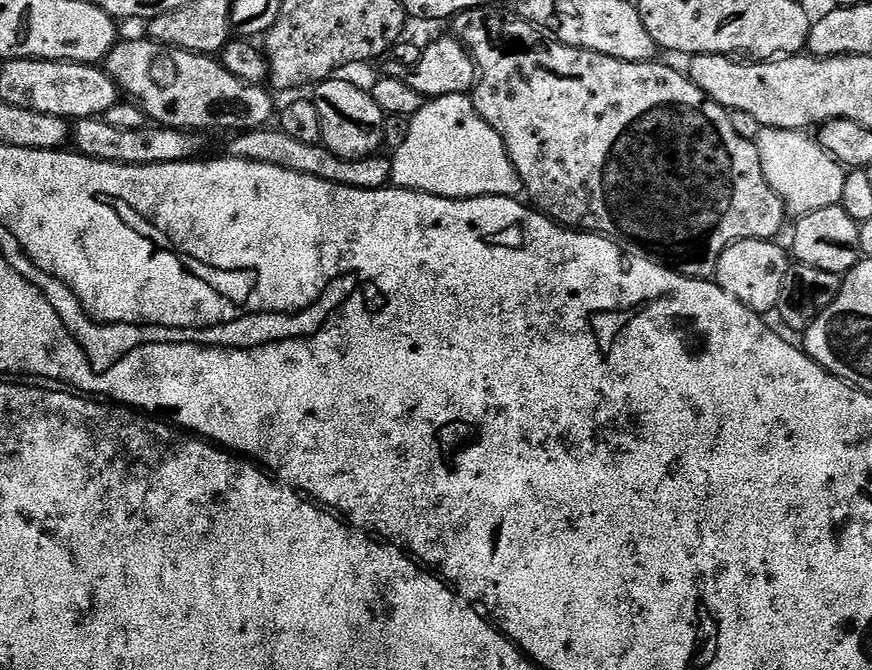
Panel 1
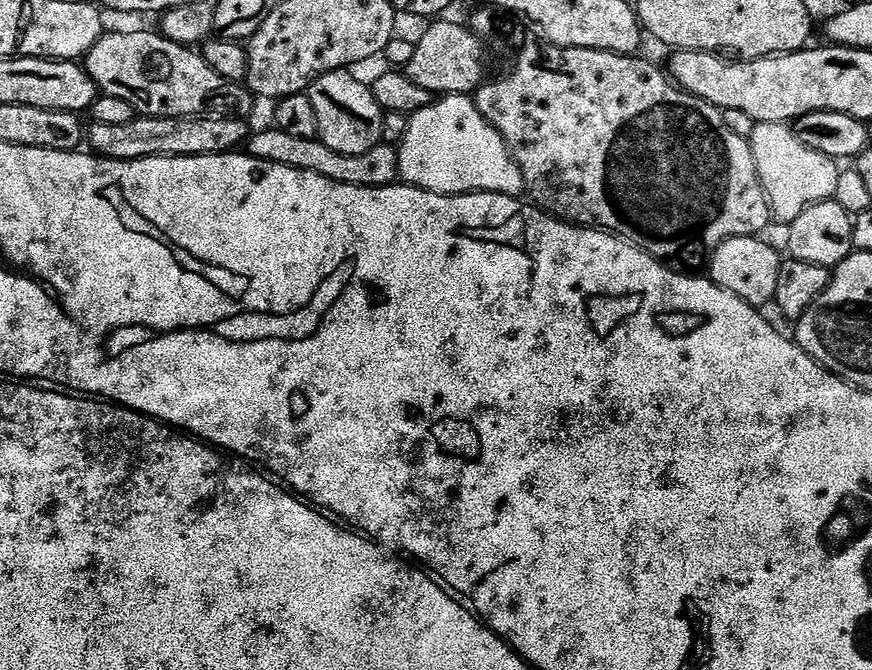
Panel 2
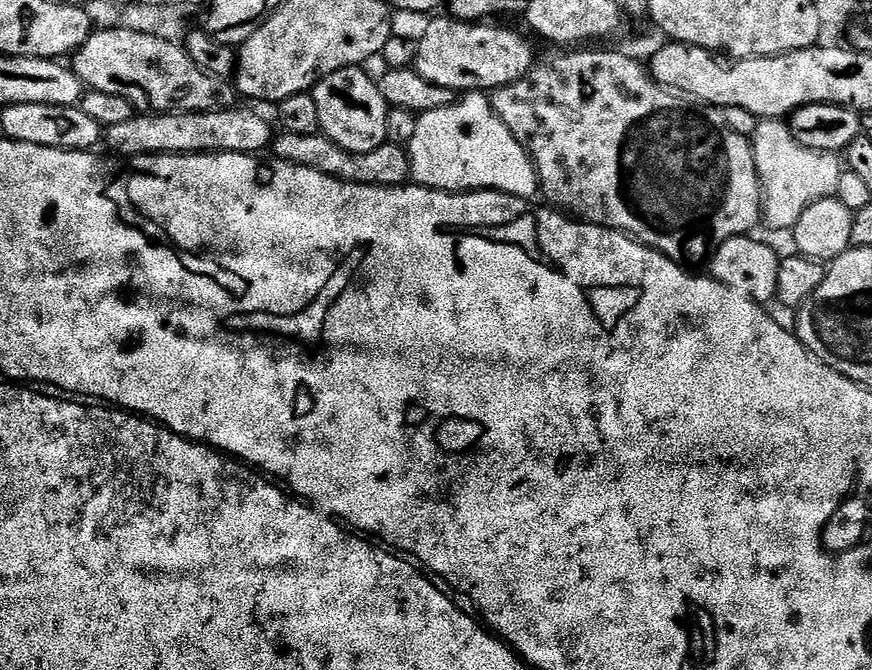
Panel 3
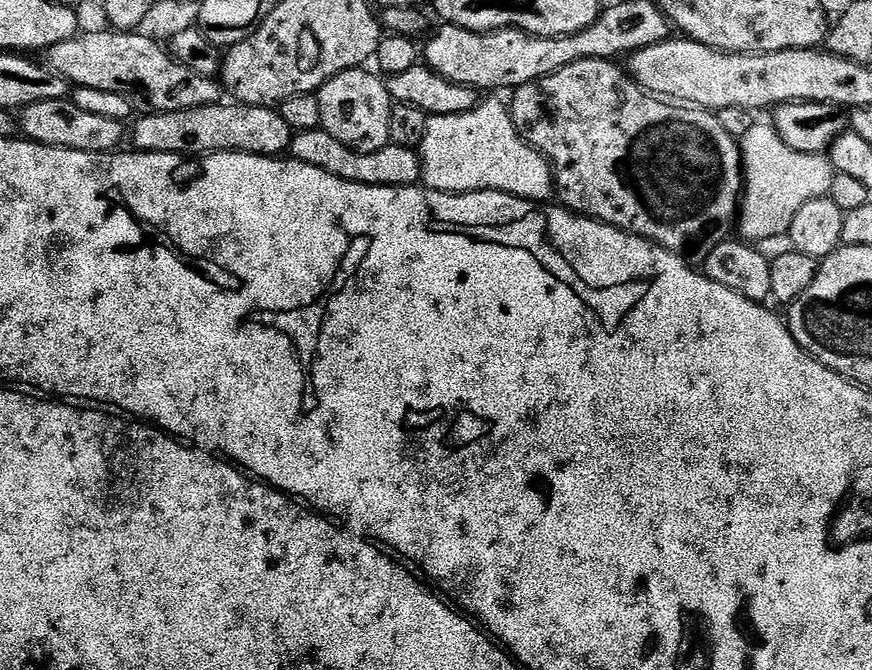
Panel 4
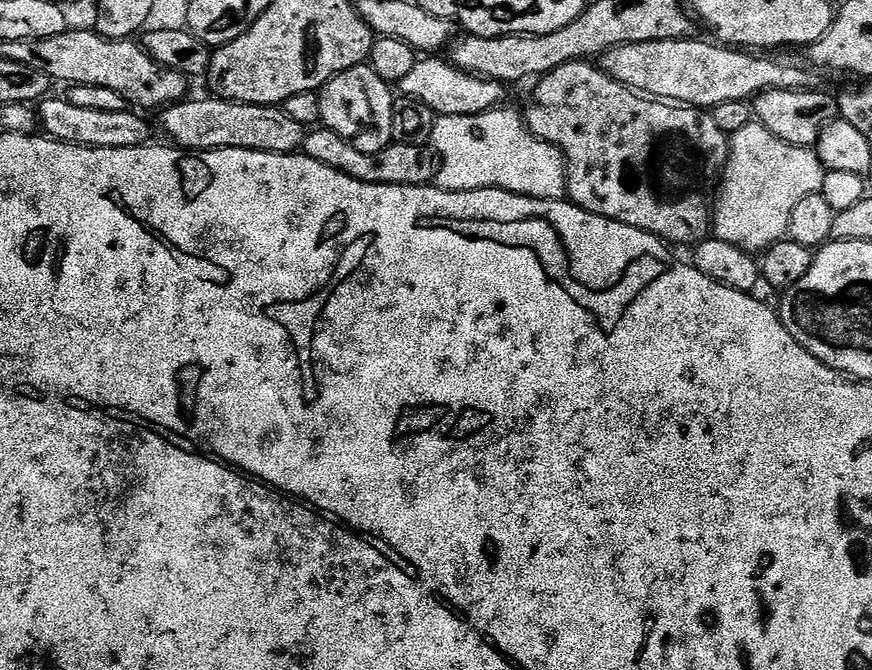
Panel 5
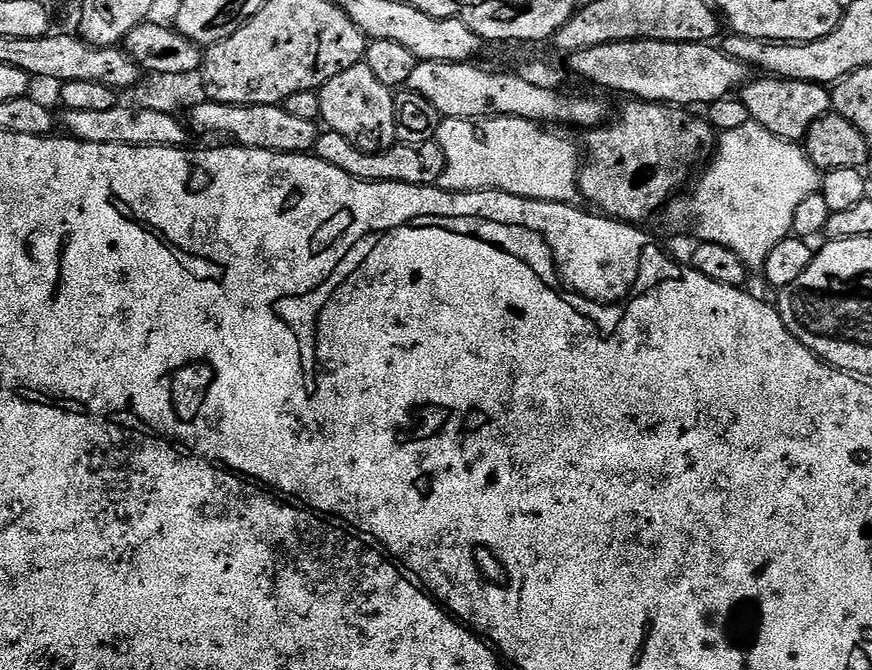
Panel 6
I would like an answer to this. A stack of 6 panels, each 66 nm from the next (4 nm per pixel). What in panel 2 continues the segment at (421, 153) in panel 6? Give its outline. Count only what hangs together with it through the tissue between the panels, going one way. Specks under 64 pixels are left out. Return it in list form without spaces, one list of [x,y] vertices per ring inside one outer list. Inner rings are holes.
[[[269,126],[265,132],[260,132],[251,137],[246,145],[247,155],[274,162],[282,166],[290,166],[298,170],[306,170],[314,174],[322,174],[322,178],[330,178],[334,182],[342,182],[350,186],[362,186],[363,188],[387,188],[400,180],[400,154],[393,145],[382,142],[374,146],[366,154],[351,156],[350,154],[338,154],[338,150],[330,150],[320,139],[307,140],[296,138]]]

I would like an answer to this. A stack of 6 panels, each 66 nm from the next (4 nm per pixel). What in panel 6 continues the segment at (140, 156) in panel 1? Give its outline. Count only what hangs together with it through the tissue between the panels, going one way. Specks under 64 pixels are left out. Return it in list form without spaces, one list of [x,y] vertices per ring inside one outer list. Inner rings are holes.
[[[207,102],[197,108],[193,108],[190,112],[190,117],[192,117],[190,128],[193,133],[208,132],[211,128],[217,128],[218,131],[225,132],[232,139],[229,141],[235,142],[242,148],[257,148],[258,150],[281,152],[282,154],[308,154],[316,147],[317,121],[298,118],[297,115],[288,113],[279,104],[214,104]]]

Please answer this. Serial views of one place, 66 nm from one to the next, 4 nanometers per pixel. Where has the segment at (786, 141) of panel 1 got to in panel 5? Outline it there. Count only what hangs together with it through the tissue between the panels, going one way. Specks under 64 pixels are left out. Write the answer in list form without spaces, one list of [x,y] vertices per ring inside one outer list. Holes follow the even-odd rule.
[[[758,122],[742,126],[742,130],[730,137],[728,165],[724,168],[714,200],[715,239],[730,242],[730,246],[738,246],[753,254],[763,253],[771,244],[787,237],[794,206],[798,206],[802,198],[810,198],[810,194],[820,191],[825,171],[812,148],[790,146],[782,138],[770,134],[770,130]]]

